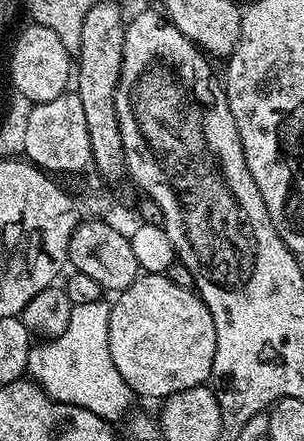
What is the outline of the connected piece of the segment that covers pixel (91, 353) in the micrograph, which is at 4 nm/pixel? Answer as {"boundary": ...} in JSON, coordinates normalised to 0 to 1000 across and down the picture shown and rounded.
{"boundary":[[[349,678],[237,696],[214,757],[102,787],[86,850],[145,880],[168,905],[266,921],[266,930],[293,930],[345,955],[382,957],[434,932],[438,891],[411,857],[385,848],[372,803],[359,803],[362,710],[365,689]]]}

